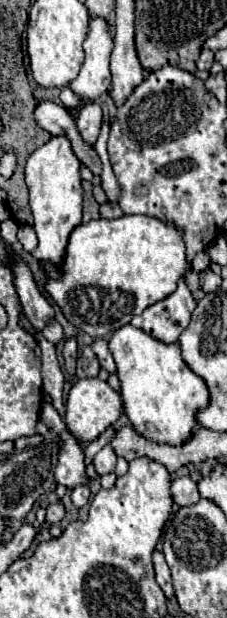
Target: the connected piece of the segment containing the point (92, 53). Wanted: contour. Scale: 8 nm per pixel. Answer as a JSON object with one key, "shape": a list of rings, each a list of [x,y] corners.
{"shape":[[[101,17],[91,19],[89,35],[83,47],[85,47],[85,61],[81,65],[77,79],[71,81],[69,87],[85,103],[93,103],[111,85],[109,57],[113,49],[113,39],[109,33],[107,19],[101,19]]]}

